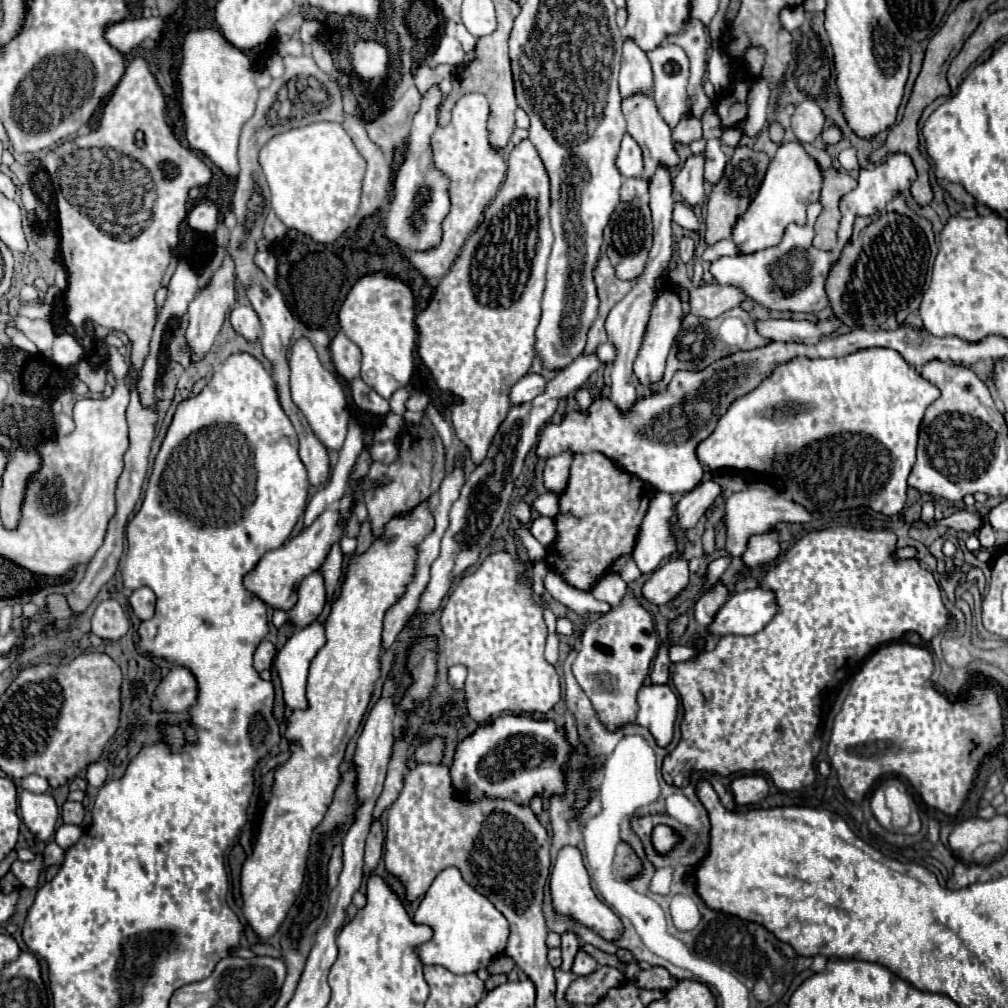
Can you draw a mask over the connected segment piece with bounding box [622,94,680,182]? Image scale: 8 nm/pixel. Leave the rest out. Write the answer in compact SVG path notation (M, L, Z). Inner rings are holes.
M636 94L632 98L622 100L622 112L624 112L624 118L628 122L628 134L638 142L638 146L642 148L642 154L644 154L644 180L650 182L650 178L654 176L654 172L660 166L666 166L668 170L676 168L680 158L674 150L674 144L670 138L670 128L666 126L666 122L658 114L658 108L652 100L652 94Z

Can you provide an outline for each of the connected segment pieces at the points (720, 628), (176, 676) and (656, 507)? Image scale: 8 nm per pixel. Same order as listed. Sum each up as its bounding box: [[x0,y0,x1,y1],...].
[[706,590,778,636],[152,668,196,712],[634,492,676,574]]

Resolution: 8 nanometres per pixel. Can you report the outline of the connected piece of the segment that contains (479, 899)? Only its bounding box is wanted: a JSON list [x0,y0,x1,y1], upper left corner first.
[414,868,510,974]

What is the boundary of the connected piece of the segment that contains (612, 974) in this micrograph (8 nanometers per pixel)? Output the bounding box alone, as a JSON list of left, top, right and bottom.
[564,966,626,1006]

